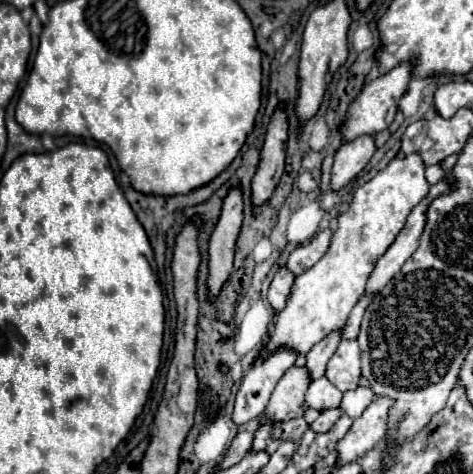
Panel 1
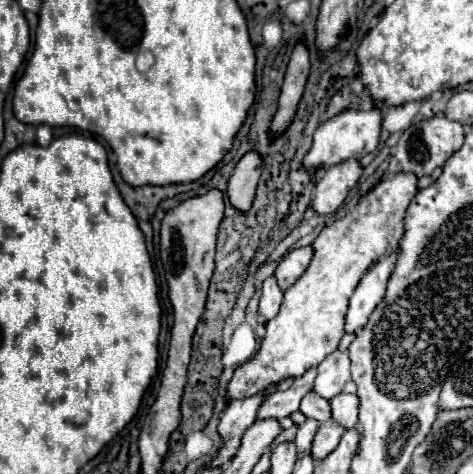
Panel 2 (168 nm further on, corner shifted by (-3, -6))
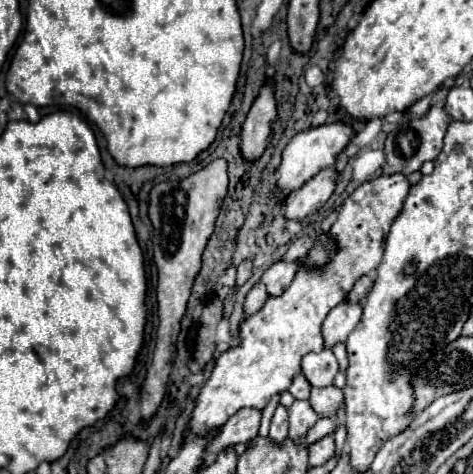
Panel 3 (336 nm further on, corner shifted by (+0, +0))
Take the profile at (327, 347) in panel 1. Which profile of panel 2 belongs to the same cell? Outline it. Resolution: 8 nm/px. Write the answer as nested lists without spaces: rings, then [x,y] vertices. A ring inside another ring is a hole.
[[[316,369],[306,371],[300,379],[296,379],[290,385],[288,391],[276,391],[270,397],[266,397],[262,401],[262,405],[258,407],[256,419],[258,421],[262,421],[262,419],[282,419],[282,417],[288,417],[290,413],[298,411],[304,393],[312,389],[314,377],[316,377]]]

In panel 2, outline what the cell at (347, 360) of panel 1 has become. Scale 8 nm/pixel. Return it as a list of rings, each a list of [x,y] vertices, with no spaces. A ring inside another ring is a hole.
[[[334,351],[318,365],[318,375],[314,381],[314,391],[324,399],[332,399],[350,381],[350,359],[348,353]]]

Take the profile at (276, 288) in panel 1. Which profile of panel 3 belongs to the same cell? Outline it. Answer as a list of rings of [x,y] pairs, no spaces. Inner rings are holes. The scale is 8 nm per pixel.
[[[257,281],[253,285],[253,289],[247,293],[247,299],[245,299],[245,315],[257,313],[257,309],[261,309],[261,305],[265,305],[267,299],[269,299],[269,295],[267,295],[265,285],[261,281]]]

